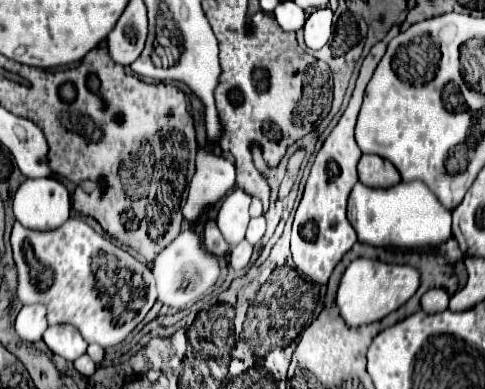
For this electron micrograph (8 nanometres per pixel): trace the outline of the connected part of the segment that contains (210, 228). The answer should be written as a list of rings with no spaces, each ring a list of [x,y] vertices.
[[[207,220],[203,238],[205,238],[205,248],[207,248],[209,252],[219,254],[221,257],[230,254],[230,247],[228,244],[225,244],[225,240],[223,240],[223,236],[221,236],[221,232],[219,232],[215,220]]]

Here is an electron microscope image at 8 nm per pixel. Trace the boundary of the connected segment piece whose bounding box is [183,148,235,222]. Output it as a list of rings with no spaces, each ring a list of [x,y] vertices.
[[[209,148],[197,150],[197,170],[189,186],[183,216],[189,222],[199,220],[207,208],[215,206],[235,186],[235,166]]]

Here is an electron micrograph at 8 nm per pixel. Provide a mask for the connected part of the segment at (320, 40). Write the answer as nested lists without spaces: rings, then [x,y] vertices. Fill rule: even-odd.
[[[321,8],[321,10],[315,10],[307,22],[305,22],[305,44],[311,48],[311,50],[319,50],[323,48],[331,34],[333,34],[333,10],[331,8]]]

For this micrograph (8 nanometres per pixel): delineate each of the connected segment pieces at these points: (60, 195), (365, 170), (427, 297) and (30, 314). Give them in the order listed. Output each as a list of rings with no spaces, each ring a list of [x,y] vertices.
[[[29,178],[15,192],[13,212],[25,228],[55,230],[69,218],[69,190],[55,178]]]
[[[367,154],[359,160],[359,180],[371,188],[387,188],[399,180],[399,172],[385,158]]]
[[[433,288],[423,294],[421,298],[421,307],[427,314],[437,314],[447,310],[449,306],[449,294],[443,288]]]
[[[39,304],[23,306],[21,312],[17,314],[17,320],[15,320],[17,334],[27,342],[41,340],[47,326],[49,324],[47,324],[47,318],[45,318],[45,306],[39,306]]]

